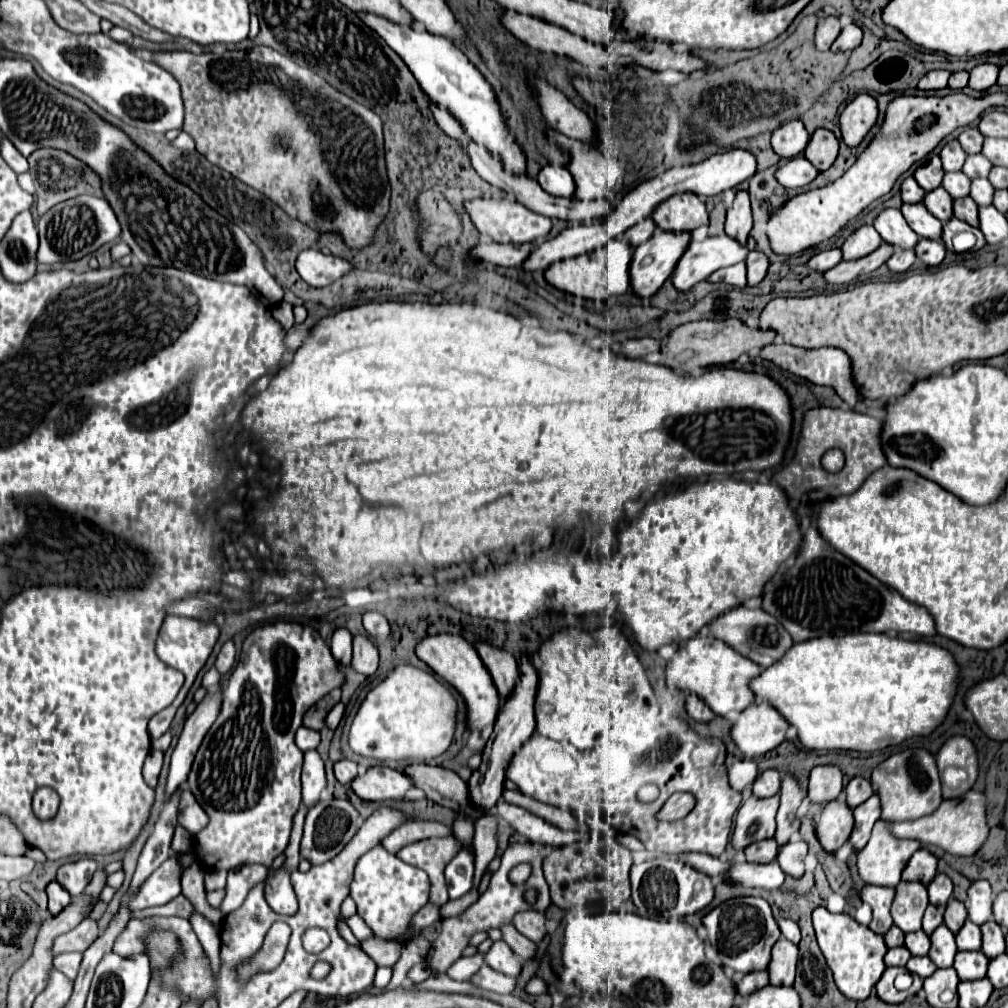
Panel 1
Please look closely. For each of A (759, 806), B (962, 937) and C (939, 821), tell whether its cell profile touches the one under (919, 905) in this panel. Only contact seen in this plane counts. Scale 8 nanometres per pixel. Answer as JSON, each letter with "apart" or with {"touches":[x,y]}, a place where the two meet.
{"A":"apart","B":"apart","C":"apart"}

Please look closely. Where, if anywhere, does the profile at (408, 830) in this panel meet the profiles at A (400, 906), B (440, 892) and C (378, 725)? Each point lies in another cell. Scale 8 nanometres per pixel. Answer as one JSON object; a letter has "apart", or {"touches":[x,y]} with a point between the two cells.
{"A":{"touches":[388,850]},"B":{"touches":[423,839]},"C":"apart"}

